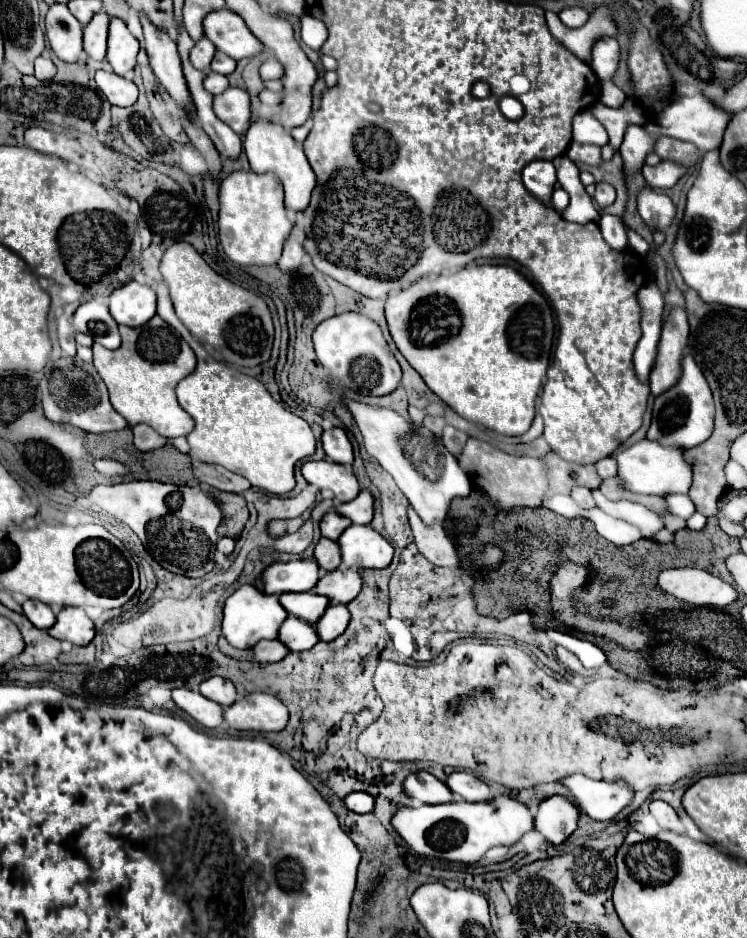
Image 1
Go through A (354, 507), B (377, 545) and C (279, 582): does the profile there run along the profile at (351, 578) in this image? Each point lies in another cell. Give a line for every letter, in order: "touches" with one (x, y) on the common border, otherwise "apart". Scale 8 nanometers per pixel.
A: apart
B: touches (352, 566)
C: touches (317, 582)

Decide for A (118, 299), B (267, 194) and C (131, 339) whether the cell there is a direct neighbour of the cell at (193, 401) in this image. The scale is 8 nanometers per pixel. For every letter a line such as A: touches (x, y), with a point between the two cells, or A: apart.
A: touches (156, 302)
B: apart
C: touches (182, 379)

